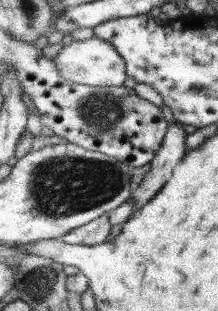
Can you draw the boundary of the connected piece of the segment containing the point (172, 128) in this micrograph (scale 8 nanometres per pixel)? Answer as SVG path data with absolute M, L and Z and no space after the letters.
M172 121L167 125L160 147L149 162L150 169L145 177L132 188L130 198L134 201L134 210L148 203L168 181L172 170L188 150L185 144L186 137L182 131L182 123Z

